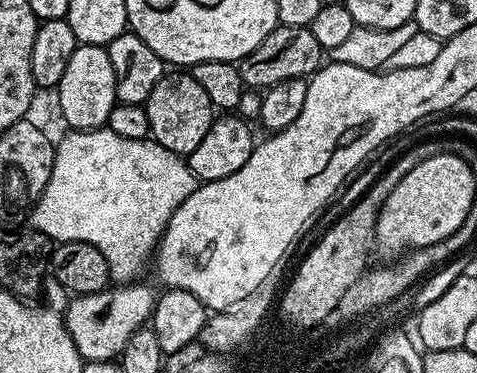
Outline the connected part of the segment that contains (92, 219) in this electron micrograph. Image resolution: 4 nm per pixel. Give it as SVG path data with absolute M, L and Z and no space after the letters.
M106 127L99 129L78 129L65 132L65 134L65 137L60 142L58 140L55 142L54 148L56 154L54 155L54 167L50 171L50 179L46 183L42 195L31 206L31 228L37 229L40 233L45 233L45 235L51 237L53 242L56 243L62 241L81 241L82 243L90 243L94 247L98 247L98 251L102 251L102 255L106 259L108 275L113 282L135 282L139 278L136 276L147 265L149 268L150 258L155 254L156 246L160 244L160 236L163 235L165 227L170 223L174 211L178 207L182 207L182 203L186 203L186 199L190 199L190 195L197 187L197 179L190 171L187 160L181 154L175 153L174 151L166 151L166 147L162 147L151 139L122 139L122 135L114 135L114 131L110 131Z

